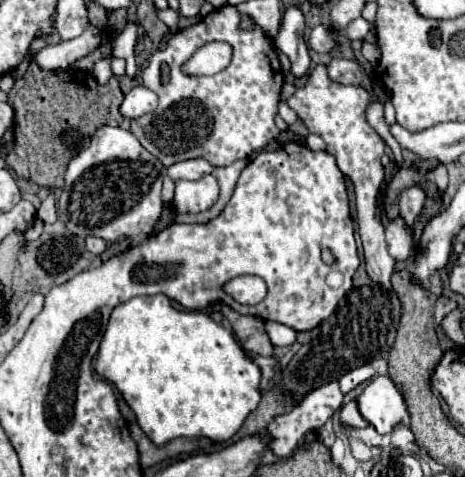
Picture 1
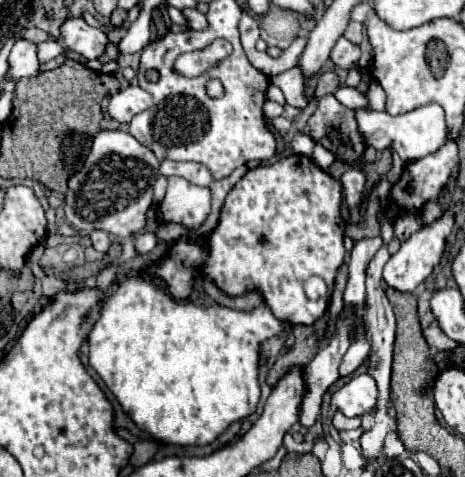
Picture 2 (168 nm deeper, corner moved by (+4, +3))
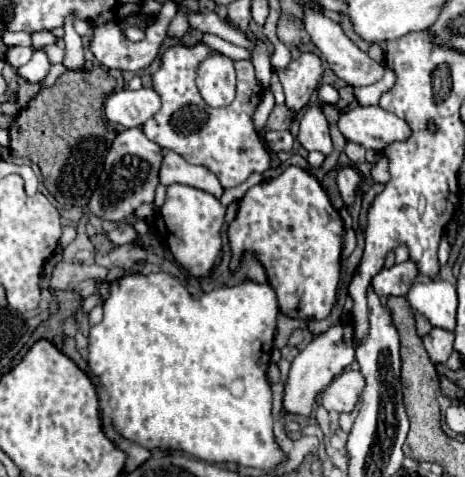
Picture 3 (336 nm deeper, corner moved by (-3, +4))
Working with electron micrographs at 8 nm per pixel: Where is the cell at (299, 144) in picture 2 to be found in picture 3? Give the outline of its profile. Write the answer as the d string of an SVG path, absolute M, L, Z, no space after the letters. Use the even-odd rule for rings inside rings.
M307 108L299 120L299 142L305 150L317 150L321 154L331 154L333 144L329 138L329 124L321 108Z

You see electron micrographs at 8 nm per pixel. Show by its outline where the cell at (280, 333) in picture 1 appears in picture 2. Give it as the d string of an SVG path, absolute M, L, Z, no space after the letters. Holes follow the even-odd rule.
M132 277L126 279L118 285L116 293L112 297L108 297L102 303L102 315L98 319L98 323L94 325L92 333L88 335L88 345L90 345L90 367L102 377L102 381L106 383L106 387L116 395L116 399L120 401L122 409L132 417L132 421L146 433L150 433L154 439L162 441L162 443L172 443L172 445L208 445L212 443L220 433L224 433L228 429L228 425L232 425L238 419L248 417L250 413L256 411L258 399L260 399L260 385L258 385L258 347L262 341L282 335L286 333L288 323L276 319L272 315L272 311L268 309L268 305L260 305L250 313L244 311L232 311L220 305L214 305L210 309L198 307L190 301L174 301L168 293L164 293L160 287L152 285L150 281L144 281L142 277Z

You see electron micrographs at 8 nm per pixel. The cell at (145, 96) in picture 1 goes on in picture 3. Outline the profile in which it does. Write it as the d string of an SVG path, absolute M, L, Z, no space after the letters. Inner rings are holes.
M153 88L141 90L121 90L113 92L105 102L105 116L121 124L123 128L137 128L143 126L153 114L161 108L161 98Z

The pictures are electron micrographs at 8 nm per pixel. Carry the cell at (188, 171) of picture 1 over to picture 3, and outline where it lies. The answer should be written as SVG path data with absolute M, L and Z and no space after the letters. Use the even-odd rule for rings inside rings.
M165 152L161 170L159 170L159 184L163 186L185 184L185 186L193 186L203 192L209 192L215 198L221 198L223 194L223 186L219 184L219 178L209 168L189 164L177 152Z

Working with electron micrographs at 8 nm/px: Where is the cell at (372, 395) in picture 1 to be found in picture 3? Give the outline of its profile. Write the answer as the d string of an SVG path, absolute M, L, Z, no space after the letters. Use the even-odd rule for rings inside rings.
M347 370L319 392L319 402L327 412L351 412L359 400L359 392L363 392L361 372Z

